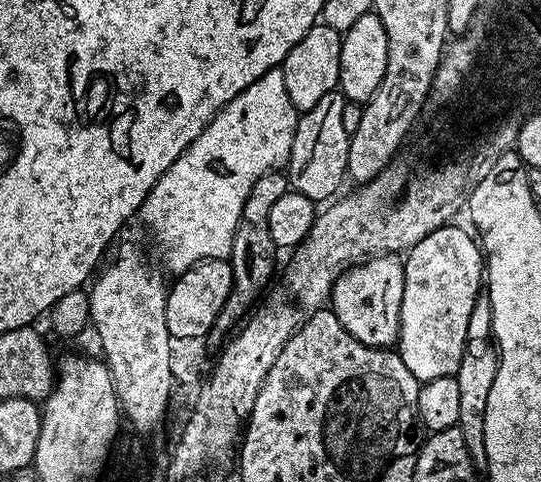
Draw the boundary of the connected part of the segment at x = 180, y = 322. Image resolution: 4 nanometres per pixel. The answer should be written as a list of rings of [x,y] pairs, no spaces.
[[[202,259],[196,267],[178,272],[179,279],[170,284],[165,305],[165,325],[173,338],[210,336],[211,326],[219,321],[219,314],[233,289],[233,269],[227,259]]]

